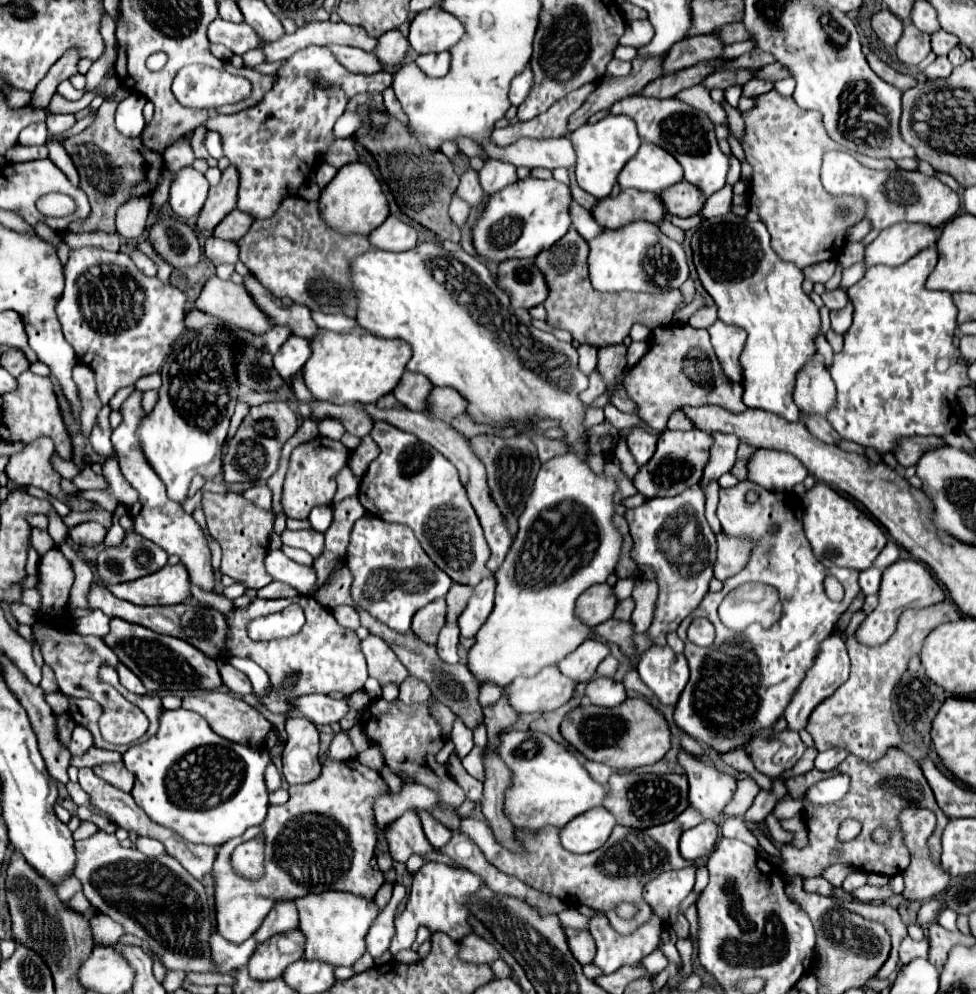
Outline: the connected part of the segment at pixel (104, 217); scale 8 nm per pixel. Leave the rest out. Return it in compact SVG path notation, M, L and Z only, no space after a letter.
M104 100L102 110L96 112L96 120L76 136L64 140L64 148L74 160L80 172L80 188L88 194L92 212L86 220L72 222L70 232L116 232L116 210L130 198L152 196L158 186L158 178L164 170L164 158L144 146L142 138L132 140L114 132L114 110L116 100Z

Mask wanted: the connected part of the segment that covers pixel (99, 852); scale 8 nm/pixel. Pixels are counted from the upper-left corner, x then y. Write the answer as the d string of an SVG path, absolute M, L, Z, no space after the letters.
M96 832L94 836L80 840L76 846L76 878L82 882L82 892L90 904L108 914L114 922L124 926L126 934L134 934L144 940L144 948L158 956L168 970L184 972L216 972L216 964L210 958L208 938L216 930L216 908L212 898L206 894L206 888L196 880L188 870L170 854L146 856L136 848L124 848L118 844L114 834Z

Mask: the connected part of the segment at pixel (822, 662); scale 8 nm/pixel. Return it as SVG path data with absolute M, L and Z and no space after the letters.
M834 632L832 638L828 638L828 642L824 642L824 650L820 650L820 658L816 658L816 662L812 664L812 670L808 670L804 682L800 684L800 690L796 692L796 698L792 698L792 702L788 704L788 710L784 712L784 718L788 722L788 730L794 730L794 732L804 730L812 710L822 700L832 696L848 680L848 676L850 676L850 658L848 658L844 640L840 638L838 632Z

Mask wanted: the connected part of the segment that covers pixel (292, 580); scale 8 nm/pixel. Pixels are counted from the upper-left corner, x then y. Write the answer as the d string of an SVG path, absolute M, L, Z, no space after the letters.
M270 550L268 552L266 570L274 580L296 588L300 594L312 594L312 588L316 582L314 570L296 564L282 550Z

